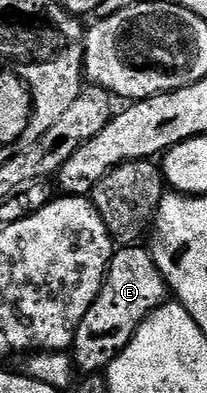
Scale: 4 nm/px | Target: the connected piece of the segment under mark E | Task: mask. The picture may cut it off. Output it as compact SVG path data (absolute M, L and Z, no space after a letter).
M120 246L113 251L102 290L98 298L94 298L90 310L86 310L86 318L82 318L74 334L70 355L81 373L103 373L109 362L128 345L130 338L134 338L141 322L169 299L168 283L162 278L151 251L140 247Z

